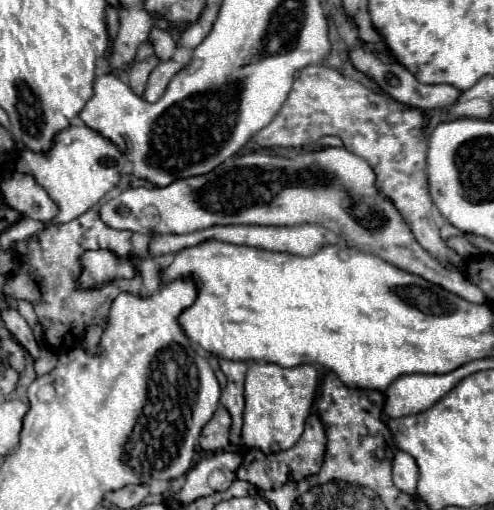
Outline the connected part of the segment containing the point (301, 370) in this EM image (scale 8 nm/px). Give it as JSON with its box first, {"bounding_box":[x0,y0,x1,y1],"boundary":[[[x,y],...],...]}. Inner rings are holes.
{"bounding_box":[241,362,317,453],"boundary":[[[254,362],[245,377],[245,413],[241,439],[247,447],[261,449],[263,453],[283,451],[293,447],[303,433],[303,425],[311,413],[317,369],[313,365],[297,365],[291,369],[273,363]]]}

